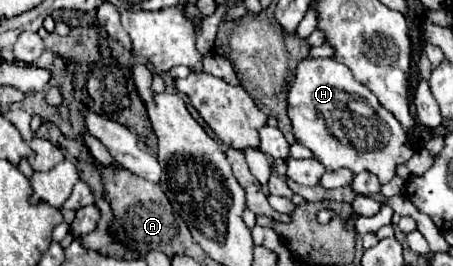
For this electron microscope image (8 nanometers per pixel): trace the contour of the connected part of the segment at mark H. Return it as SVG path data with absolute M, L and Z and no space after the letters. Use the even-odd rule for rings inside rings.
M306 57L298 63L288 93L288 117L298 143L314 151L314 157L322 161L328 171L342 167L348 167L354 173L370 171L386 185L396 175L396 167L406 163L414 153L408 145L406 131L396 117L334 57Z

